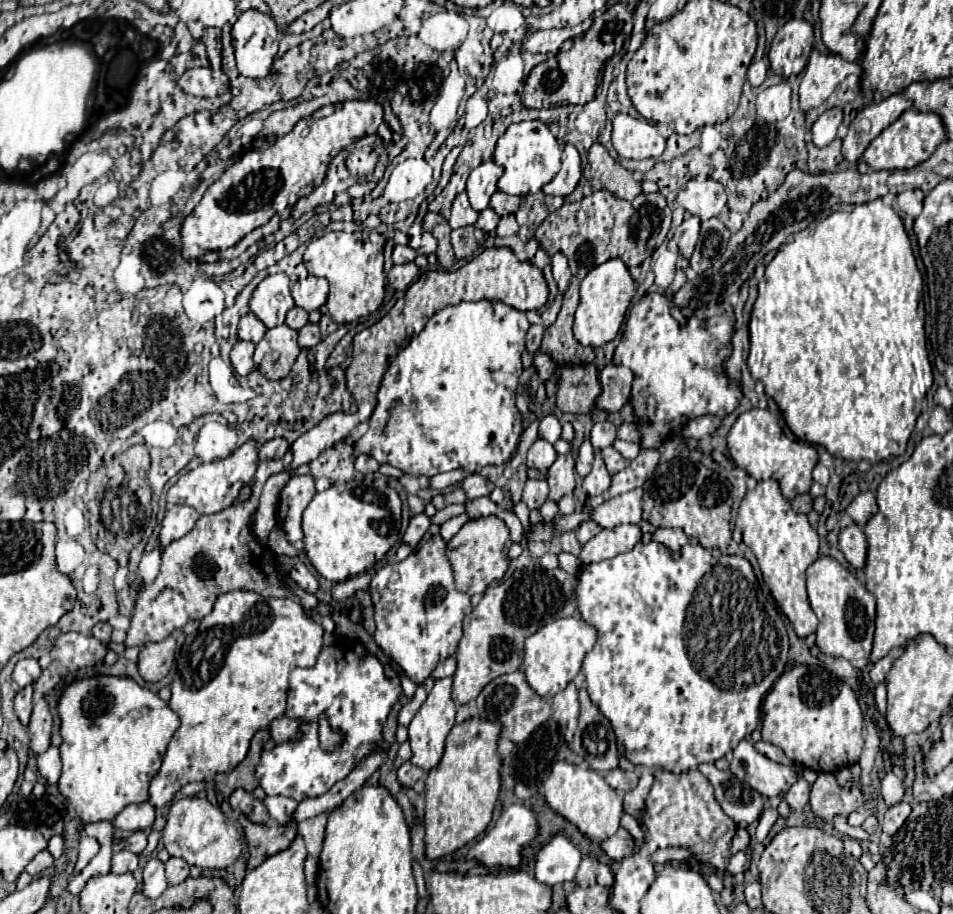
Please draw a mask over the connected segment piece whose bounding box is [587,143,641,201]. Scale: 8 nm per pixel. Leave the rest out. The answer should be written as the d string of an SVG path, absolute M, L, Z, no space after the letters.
M593 143L587 159L593 169L593 179L590 180L592 192L607 189L627 201L633 201L641 193L641 183L635 181L633 173L621 167L601 143Z

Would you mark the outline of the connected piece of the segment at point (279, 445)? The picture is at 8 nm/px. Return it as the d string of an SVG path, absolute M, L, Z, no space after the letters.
M275 437L263 445L259 445L259 459L281 459L285 455L285 451L289 449L289 443L283 437Z

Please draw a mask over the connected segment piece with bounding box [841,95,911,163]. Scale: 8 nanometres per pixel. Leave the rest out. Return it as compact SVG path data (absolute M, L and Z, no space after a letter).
M891 95L879 103L865 107L849 125L849 133L843 139L843 157L849 163L857 163L867 149L867 145L889 127L905 109L911 107L911 101L903 95Z

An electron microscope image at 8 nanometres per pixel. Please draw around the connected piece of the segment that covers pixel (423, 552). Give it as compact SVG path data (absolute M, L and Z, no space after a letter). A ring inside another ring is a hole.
M439 535L431 537L405 561L379 569L369 585L369 593L375 605L377 645L393 657L417 685L433 673L441 659L455 655L463 635L463 617L471 611L471 597L455 589L453 569L445 557L445 541ZM395 571L399 573L397 581Z

